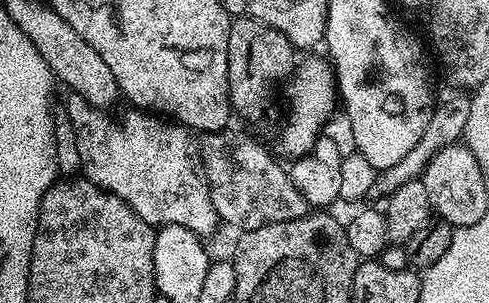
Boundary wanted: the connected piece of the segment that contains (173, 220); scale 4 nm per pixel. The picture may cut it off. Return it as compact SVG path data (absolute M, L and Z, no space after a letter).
M74 95L68 98L65 102L67 118L73 123L73 131L77 131L77 147L86 180L94 183L99 189L120 197L146 225L189 227L189 231L204 239L210 238L209 235L215 228L220 228L221 222L213 207L211 192L207 190L207 179L203 176L197 141L192 130L174 119L164 119L135 107L128 108L127 118L122 125L117 118L110 117L110 112L93 107L85 99Z

